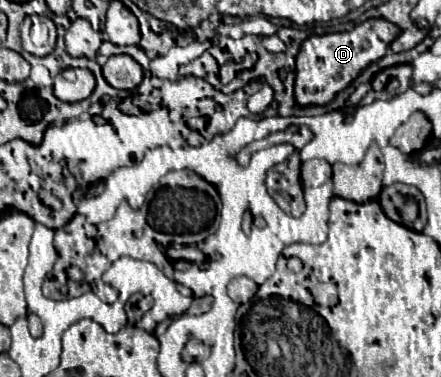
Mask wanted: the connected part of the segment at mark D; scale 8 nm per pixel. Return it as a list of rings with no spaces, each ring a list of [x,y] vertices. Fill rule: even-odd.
[[[382,17],[368,19],[346,33],[312,35],[302,43],[296,57],[296,81],[294,95],[300,105],[328,105],[336,93],[346,89],[360,71],[386,55],[390,41],[398,35],[398,27]],[[338,75],[338,79],[334,77]]]

